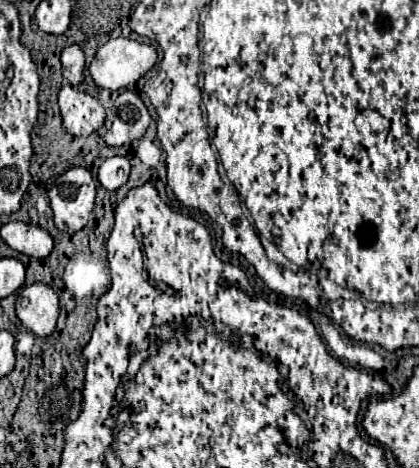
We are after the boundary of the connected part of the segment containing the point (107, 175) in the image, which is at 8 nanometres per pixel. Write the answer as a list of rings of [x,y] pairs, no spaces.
[[[111,157],[99,167],[99,181],[105,189],[115,191],[129,179],[129,159],[127,157]]]

